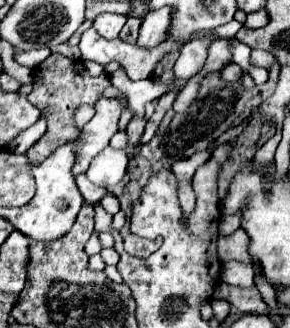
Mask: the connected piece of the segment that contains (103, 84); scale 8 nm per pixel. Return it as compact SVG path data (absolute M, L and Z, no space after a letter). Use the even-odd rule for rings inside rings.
M51 53L33 73L33 91L27 97L35 107L39 107L41 115L47 119L47 133L27 151L27 161L31 165L39 165L49 153L53 153L59 145L63 145L65 139L77 139L77 127L73 121L73 113L79 105L89 103L93 105L99 97L119 97L123 105L123 113L119 120L119 131L125 131L126 126L132 118L131 109L127 103L127 98L121 91L117 91L109 77L91 77L87 69L83 67L81 61L71 61L69 57L63 57L59 53Z

